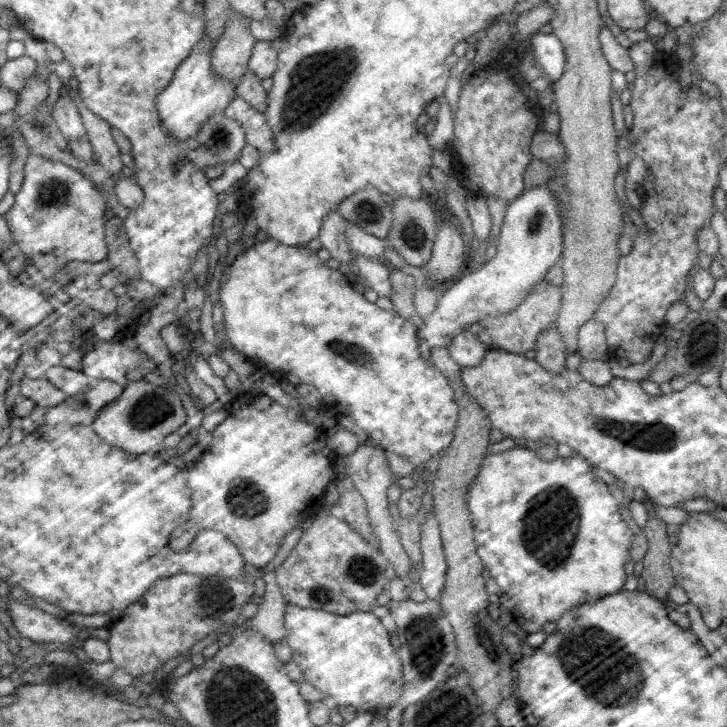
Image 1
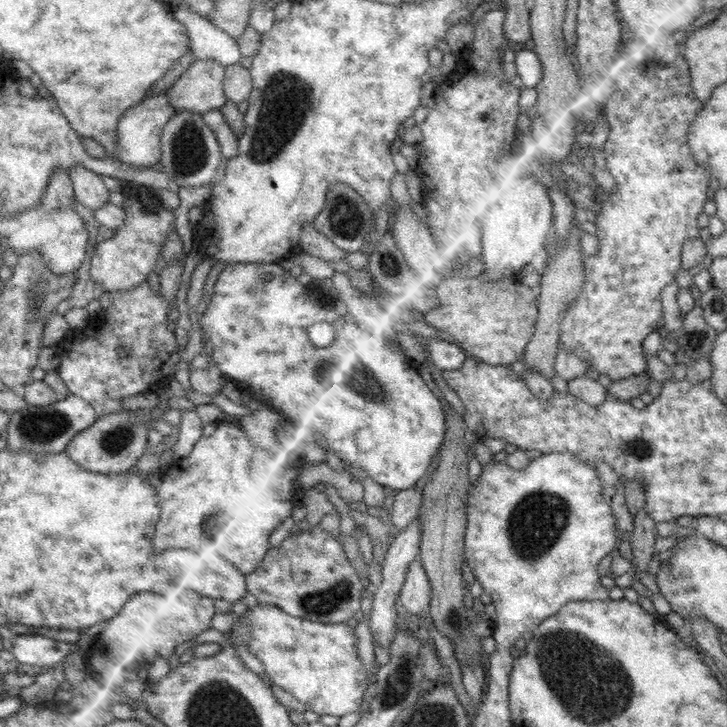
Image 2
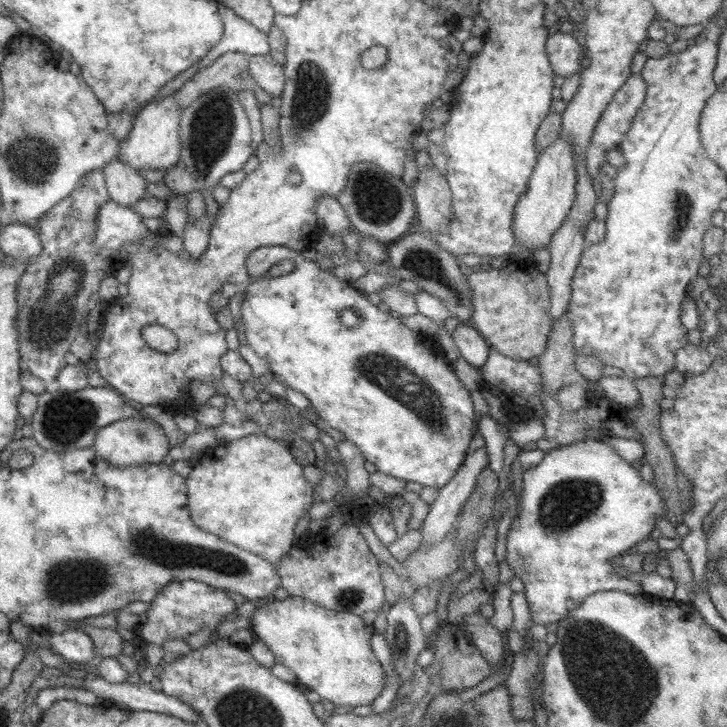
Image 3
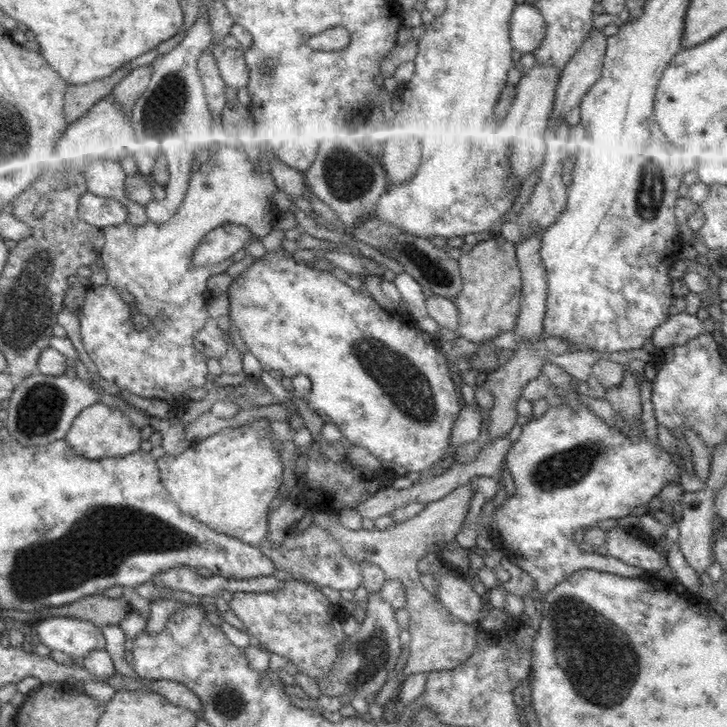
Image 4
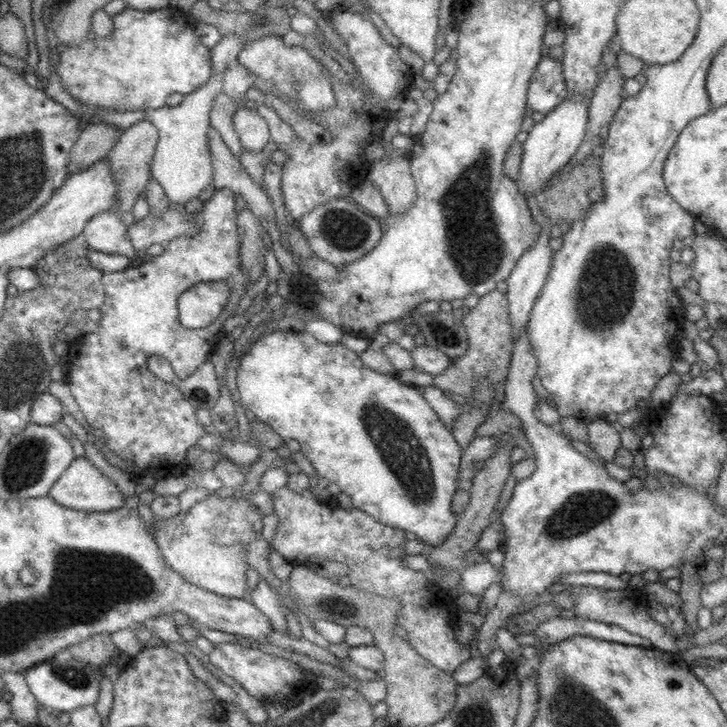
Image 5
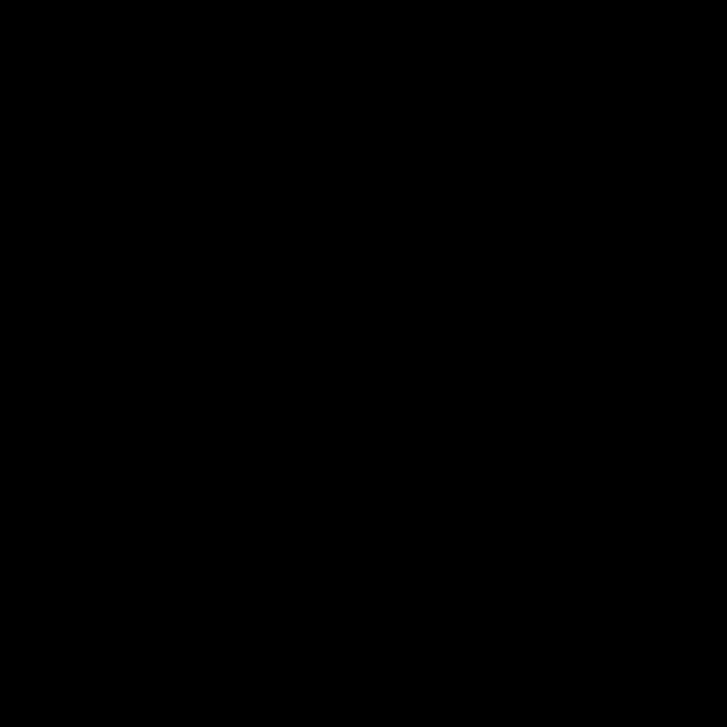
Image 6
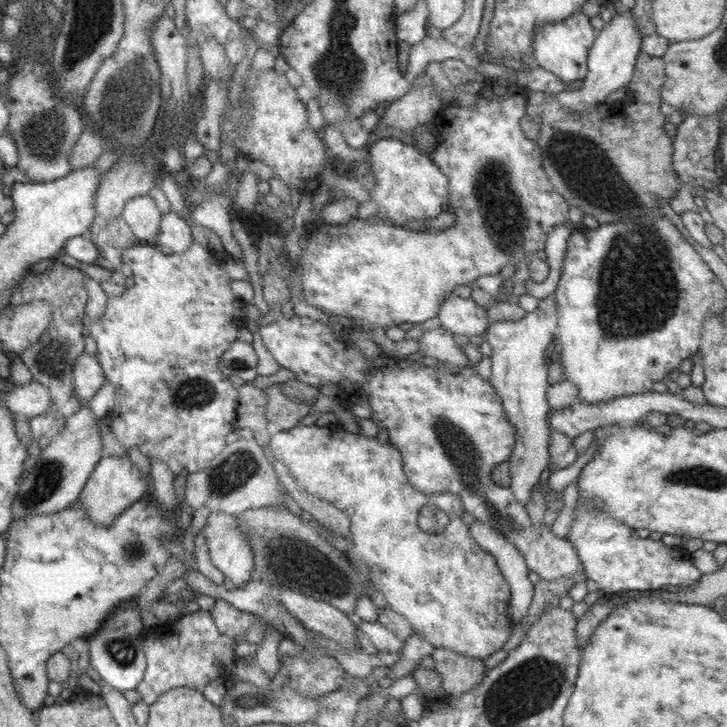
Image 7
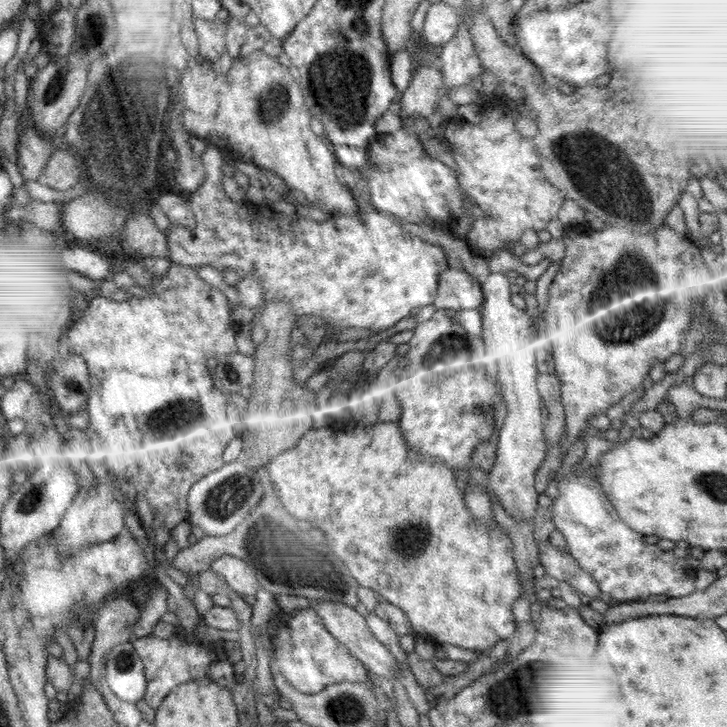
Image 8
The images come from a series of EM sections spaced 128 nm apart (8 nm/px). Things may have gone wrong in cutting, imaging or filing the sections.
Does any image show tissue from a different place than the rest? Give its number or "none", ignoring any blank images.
none

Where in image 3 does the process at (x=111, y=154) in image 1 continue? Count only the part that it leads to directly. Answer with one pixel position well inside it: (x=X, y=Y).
(x=124, y=186)

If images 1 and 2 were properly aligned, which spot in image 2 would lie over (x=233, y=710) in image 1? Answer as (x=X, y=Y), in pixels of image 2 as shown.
(x=211, y=718)

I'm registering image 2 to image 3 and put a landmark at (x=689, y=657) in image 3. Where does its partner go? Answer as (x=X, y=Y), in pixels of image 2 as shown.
(x=667, y=665)

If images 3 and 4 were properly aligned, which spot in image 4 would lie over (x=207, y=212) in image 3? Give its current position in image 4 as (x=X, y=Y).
(x=180, y=193)

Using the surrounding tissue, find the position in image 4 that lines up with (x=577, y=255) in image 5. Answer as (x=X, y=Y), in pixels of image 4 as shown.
(x=581, y=194)

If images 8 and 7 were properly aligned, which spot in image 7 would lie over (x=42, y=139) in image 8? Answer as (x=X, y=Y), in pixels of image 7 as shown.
(x=51, y=128)

